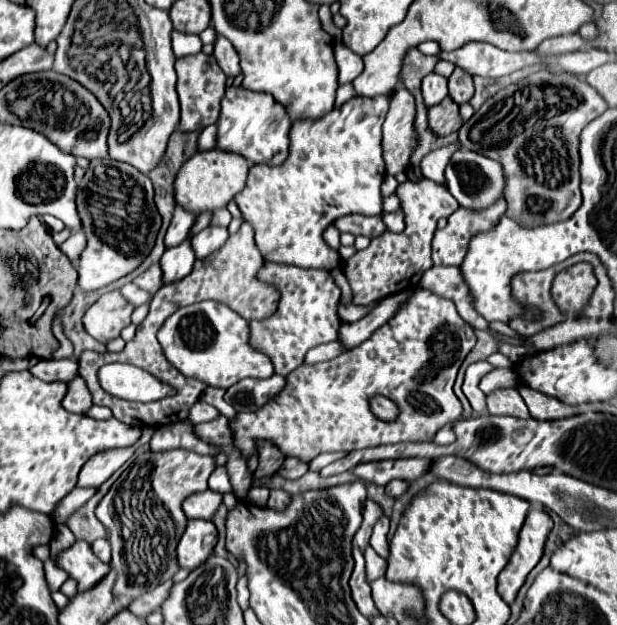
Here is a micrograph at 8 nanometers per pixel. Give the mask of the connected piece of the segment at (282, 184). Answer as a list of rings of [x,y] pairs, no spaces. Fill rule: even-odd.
[[[378,95],[376,99],[352,97],[340,109],[332,109],[318,121],[296,121],[290,131],[290,157],[284,165],[252,165],[248,171],[246,187],[234,197],[242,217],[252,223],[256,233],[256,245],[266,261],[290,263],[296,267],[334,269],[340,261],[338,251],[326,247],[322,231],[332,225],[338,217],[350,213],[382,215],[380,183],[384,181],[386,169],[382,150],[382,124],[388,113],[390,95]]]

